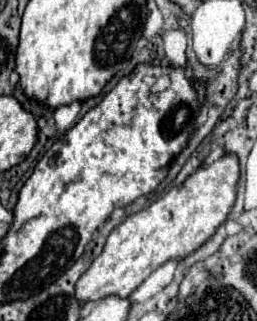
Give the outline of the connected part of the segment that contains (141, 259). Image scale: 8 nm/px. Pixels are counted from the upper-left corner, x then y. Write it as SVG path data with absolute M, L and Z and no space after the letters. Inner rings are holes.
M229 153L211 165L201 165L185 179L183 185L173 187L153 205L129 215L119 227L111 231L103 253L77 281L77 299L93 301L107 295L127 297L165 261L187 257L199 249L231 213L237 195L237 181L239 159L237 155Z

